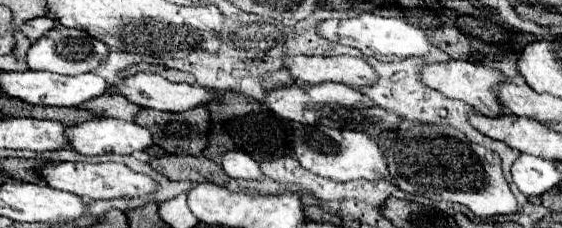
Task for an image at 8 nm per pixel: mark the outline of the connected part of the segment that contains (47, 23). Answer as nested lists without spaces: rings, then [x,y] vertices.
[[[41,16],[41,18],[35,18],[35,20],[31,20],[29,24],[21,26],[21,30],[23,30],[23,34],[25,34],[29,40],[39,40],[45,32],[49,32],[49,30],[55,28],[55,26],[57,26],[55,18]]]

